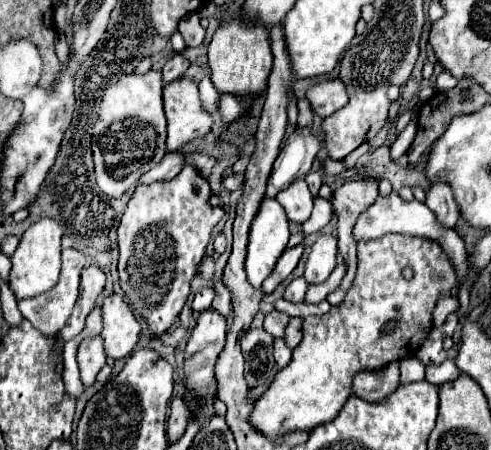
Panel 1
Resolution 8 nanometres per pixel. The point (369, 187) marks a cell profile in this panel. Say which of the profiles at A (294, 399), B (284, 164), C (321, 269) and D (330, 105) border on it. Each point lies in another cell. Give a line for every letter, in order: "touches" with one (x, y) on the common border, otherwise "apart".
A: touches (353, 280)
B: apart
C: touches (337, 241)
D: apart

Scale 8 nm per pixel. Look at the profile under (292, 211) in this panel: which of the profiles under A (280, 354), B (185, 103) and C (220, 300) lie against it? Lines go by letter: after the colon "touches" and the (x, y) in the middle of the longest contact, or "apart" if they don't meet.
A: apart
B: apart
C: apart

